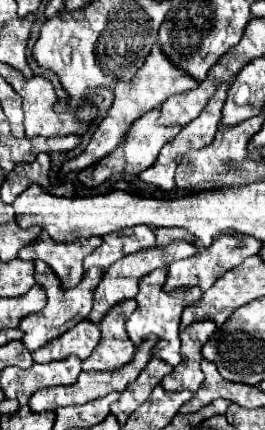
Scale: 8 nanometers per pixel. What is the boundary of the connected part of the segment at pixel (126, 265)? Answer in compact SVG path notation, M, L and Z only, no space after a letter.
M181 241L181 243L171 243L169 247L165 249L145 249L145 251L137 251L135 255L125 255L123 259L115 261L103 275L99 287L95 289L95 299L93 299L93 309L91 309L91 315L87 319L91 319L93 323L99 323L99 319L111 309L115 307L115 303L123 301L123 299L129 299L129 297L135 297L137 295L137 285L139 285L139 279L143 275L147 275L149 271L153 271L157 265L169 265L171 261L175 259L187 259L191 255L197 253L197 245L195 243L189 243L189 241Z

